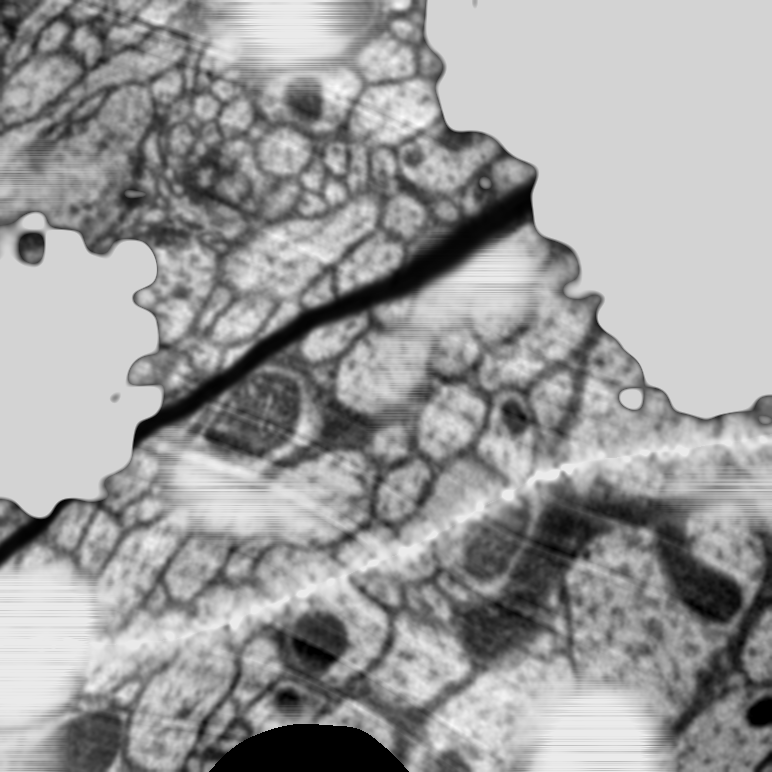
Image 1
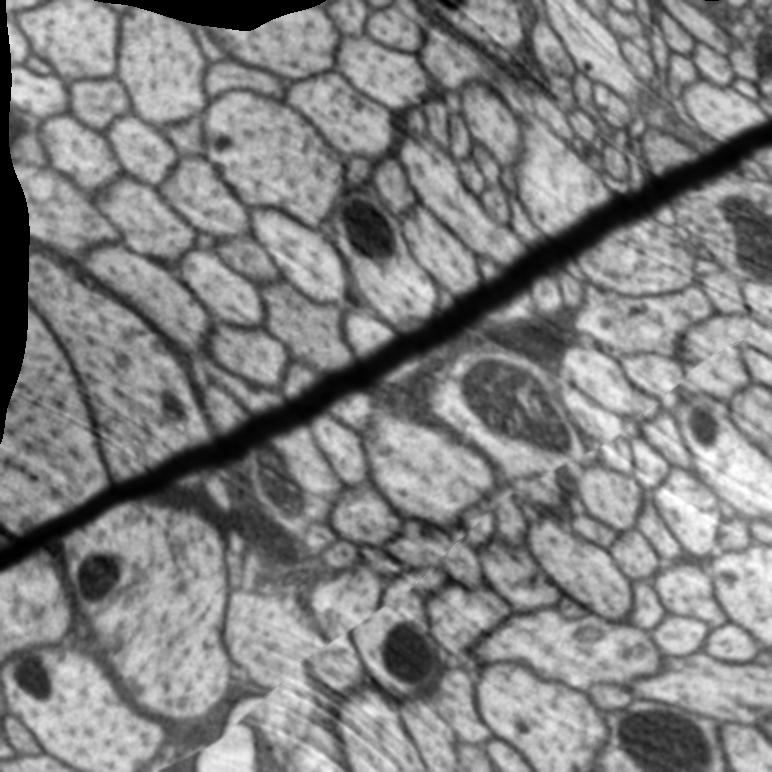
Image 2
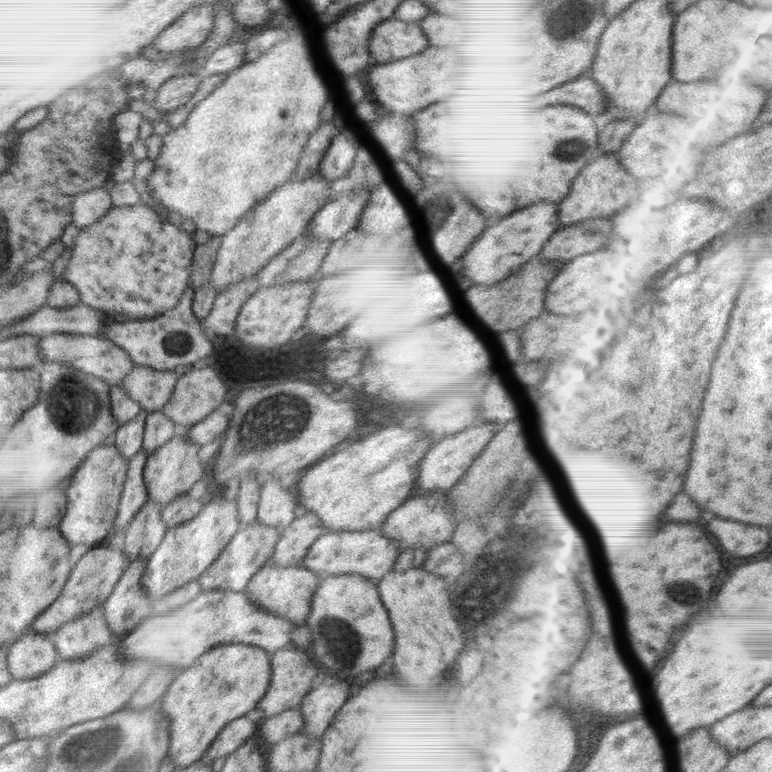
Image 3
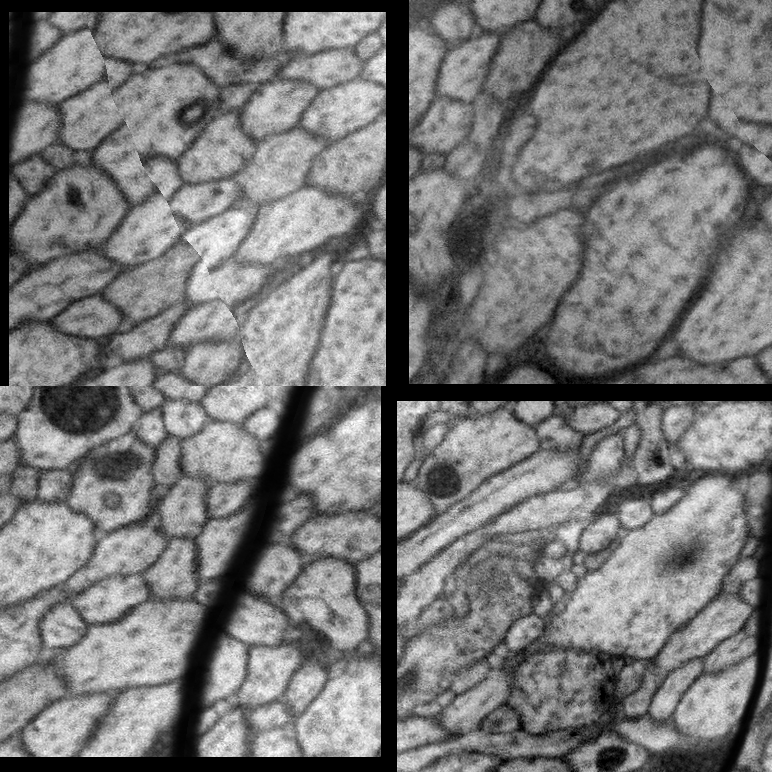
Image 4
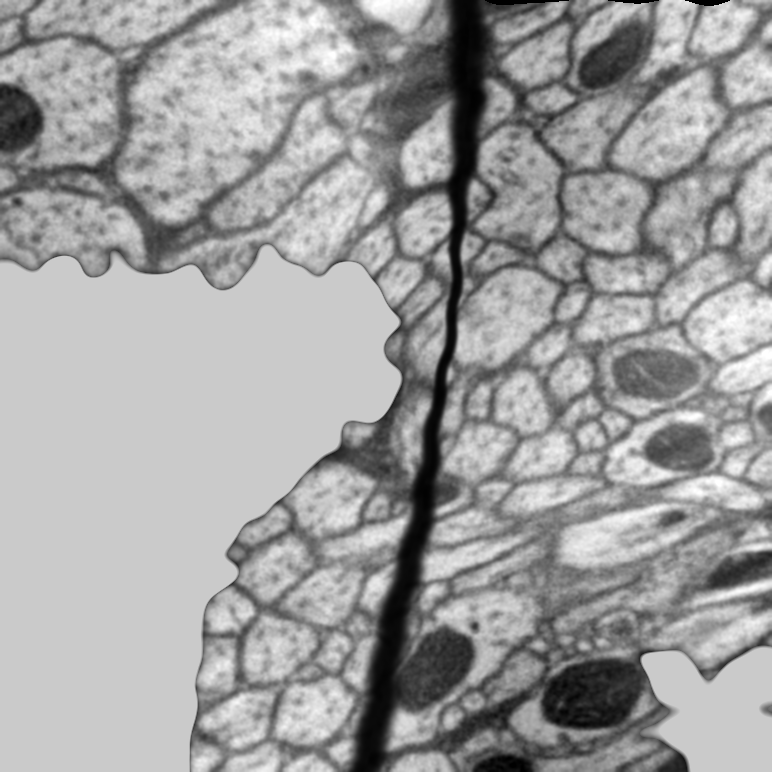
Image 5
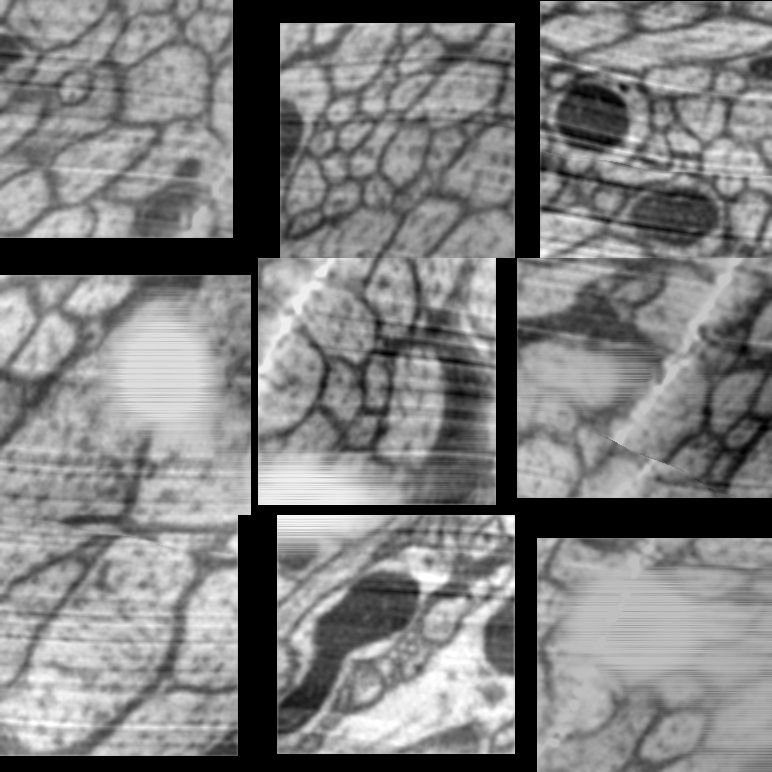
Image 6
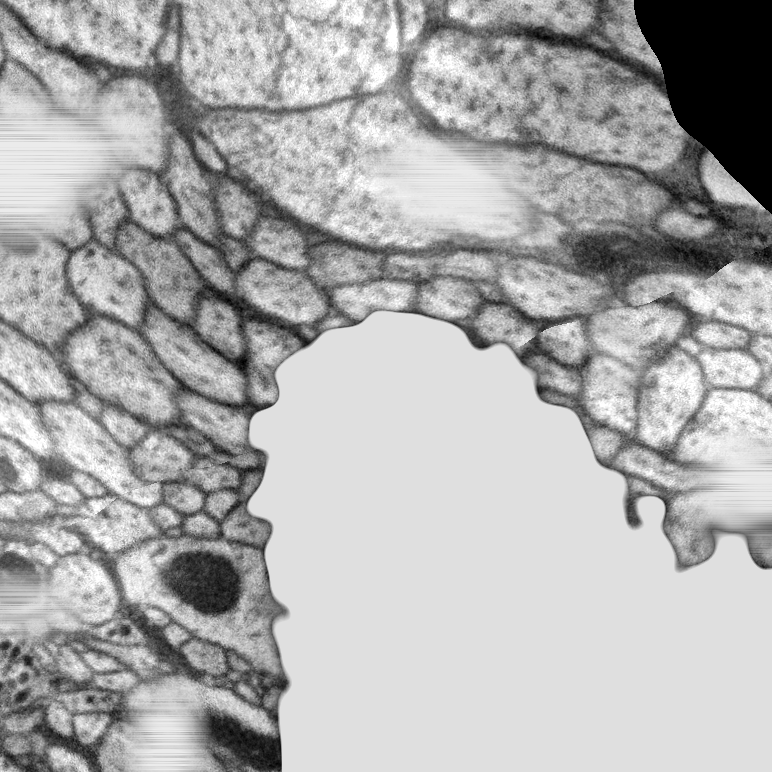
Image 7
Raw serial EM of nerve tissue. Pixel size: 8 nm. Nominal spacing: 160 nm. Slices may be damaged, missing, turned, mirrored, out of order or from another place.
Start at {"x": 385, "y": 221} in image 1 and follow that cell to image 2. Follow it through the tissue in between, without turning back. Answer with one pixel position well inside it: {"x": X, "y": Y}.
{"x": 389, "y": 182}

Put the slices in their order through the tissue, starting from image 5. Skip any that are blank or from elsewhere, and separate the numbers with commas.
5, 6, 7, 4, 3, 2, 1

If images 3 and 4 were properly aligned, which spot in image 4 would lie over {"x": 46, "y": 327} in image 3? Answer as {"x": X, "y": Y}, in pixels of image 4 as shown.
{"x": 466, "y": 757}

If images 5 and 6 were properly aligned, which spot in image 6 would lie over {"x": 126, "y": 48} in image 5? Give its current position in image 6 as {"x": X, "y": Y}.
{"x": 183, "y": 676}

